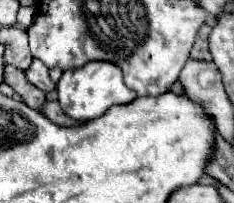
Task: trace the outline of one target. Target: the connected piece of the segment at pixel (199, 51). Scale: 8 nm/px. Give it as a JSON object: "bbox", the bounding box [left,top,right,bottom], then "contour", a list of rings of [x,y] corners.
{"bbox":[190,23,212,61],"contour":[[[204,23],[204,25],[200,27],[190,57],[194,57],[194,59],[206,59],[206,61],[212,59],[212,57],[210,57],[210,51],[208,51],[208,33],[210,33],[210,29],[212,29],[212,27],[210,27],[208,23]]]}

